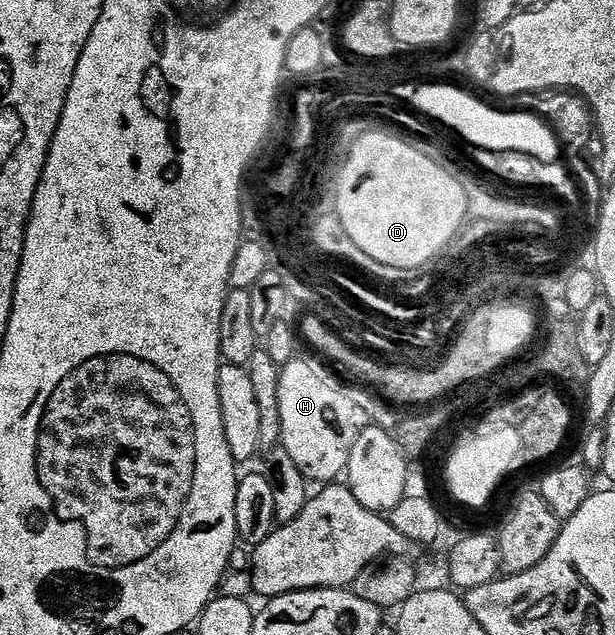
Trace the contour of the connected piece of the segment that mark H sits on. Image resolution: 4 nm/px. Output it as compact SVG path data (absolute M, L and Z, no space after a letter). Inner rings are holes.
M296 355L281 368L278 379L278 415L282 419L280 445L290 454L290 459L294 459L309 482L332 483L339 478L336 477L339 473L341 476L347 470L352 445L362 430L368 428L370 418L367 411L340 386L339 379L331 373L333 370L323 360L312 357Z

